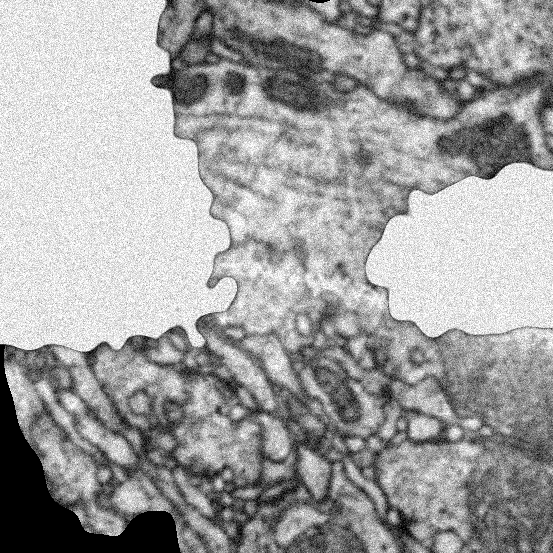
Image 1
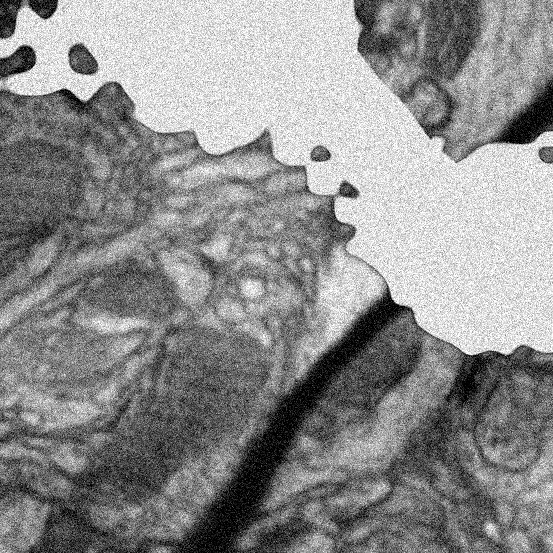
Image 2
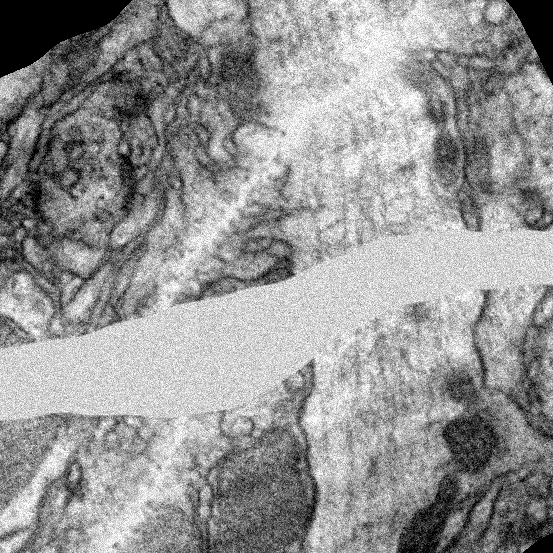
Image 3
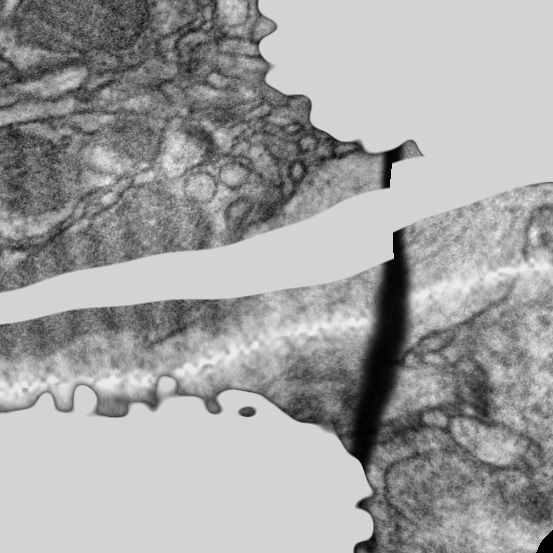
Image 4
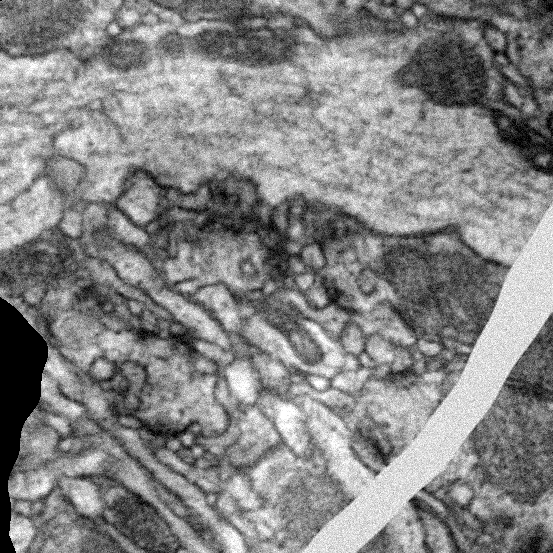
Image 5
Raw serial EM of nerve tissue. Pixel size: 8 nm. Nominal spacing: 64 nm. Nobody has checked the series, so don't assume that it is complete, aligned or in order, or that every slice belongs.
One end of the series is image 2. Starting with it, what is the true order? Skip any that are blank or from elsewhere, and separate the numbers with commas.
2, 4, 3, 1, 5

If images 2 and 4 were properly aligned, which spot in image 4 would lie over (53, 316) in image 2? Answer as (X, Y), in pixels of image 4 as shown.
(55, 131)

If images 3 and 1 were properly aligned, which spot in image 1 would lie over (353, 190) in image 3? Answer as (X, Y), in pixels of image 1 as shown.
(297, 188)

